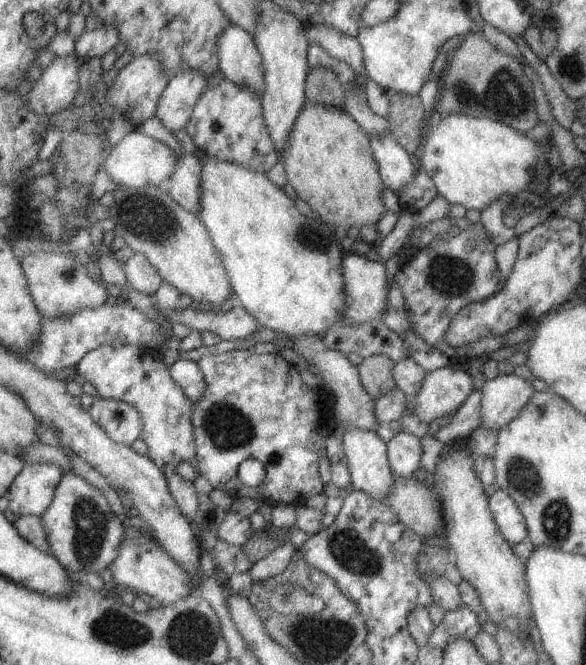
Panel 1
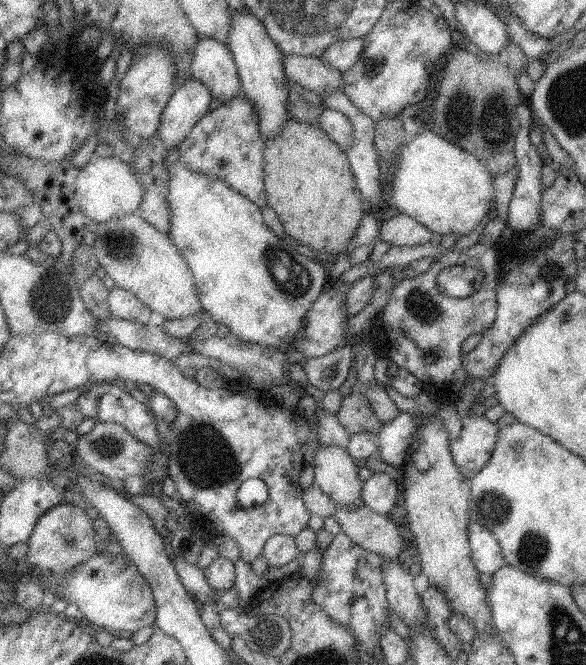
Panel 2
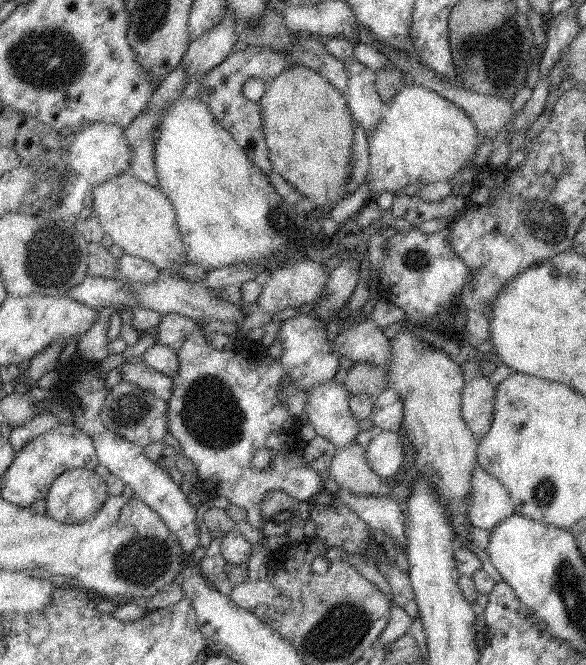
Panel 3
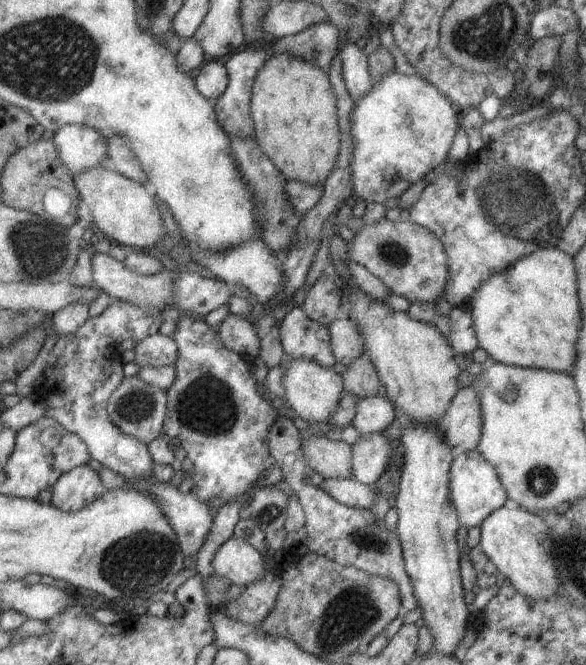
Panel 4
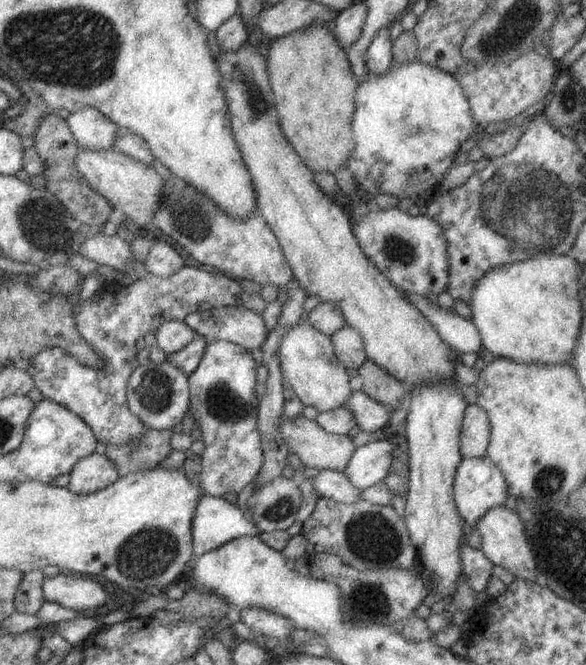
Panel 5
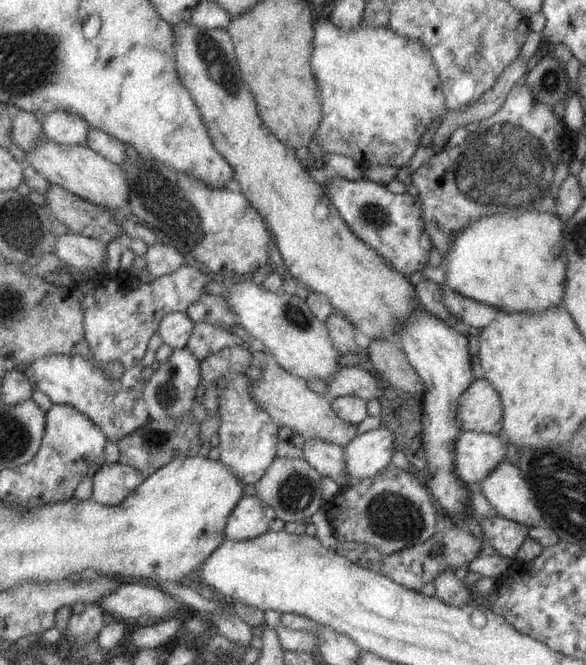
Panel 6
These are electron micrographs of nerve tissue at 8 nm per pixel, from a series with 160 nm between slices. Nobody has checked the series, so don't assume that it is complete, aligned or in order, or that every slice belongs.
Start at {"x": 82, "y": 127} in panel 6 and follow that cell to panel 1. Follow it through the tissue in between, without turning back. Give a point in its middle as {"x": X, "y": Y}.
{"x": 137, "y": 160}

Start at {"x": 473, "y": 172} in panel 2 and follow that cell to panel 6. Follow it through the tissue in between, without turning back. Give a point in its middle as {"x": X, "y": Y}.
{"x": 379, "y": 92}

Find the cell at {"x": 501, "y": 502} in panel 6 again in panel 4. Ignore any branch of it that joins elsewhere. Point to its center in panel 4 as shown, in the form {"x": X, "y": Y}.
{"x": 518, "y": 543}

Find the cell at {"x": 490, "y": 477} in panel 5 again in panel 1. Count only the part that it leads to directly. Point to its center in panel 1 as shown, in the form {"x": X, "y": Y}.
{"x": 509, "y": 521}

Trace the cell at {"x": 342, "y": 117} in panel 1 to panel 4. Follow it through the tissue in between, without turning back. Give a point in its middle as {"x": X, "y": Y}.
{"x": 294, "y": 114}

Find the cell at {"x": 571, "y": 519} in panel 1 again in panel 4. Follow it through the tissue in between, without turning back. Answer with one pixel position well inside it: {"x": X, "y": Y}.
{"x": 532, "y": 434}

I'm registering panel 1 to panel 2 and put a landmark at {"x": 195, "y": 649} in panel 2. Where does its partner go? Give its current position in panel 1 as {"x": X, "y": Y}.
{"x": 211, "y": 614}

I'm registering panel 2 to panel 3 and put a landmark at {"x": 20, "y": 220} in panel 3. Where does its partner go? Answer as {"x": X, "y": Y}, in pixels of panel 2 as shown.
{"x": 10, "y": 253}

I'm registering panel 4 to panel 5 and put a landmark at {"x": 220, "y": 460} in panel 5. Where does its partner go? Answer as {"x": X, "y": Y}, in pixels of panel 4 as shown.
{"x": 205, "y": 464}

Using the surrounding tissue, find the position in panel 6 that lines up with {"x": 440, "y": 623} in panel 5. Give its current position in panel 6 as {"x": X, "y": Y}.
{"x": 475, "y": 595}

